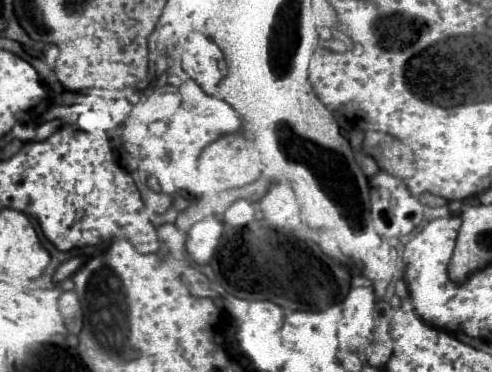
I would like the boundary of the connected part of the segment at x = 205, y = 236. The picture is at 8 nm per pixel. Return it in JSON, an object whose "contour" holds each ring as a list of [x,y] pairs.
{"contour":[[[208,216],[200,222],[196,222],[188,232],[186,232],[186,242],[184,248],[188,256],[196,264],[208,264],[214,256],[214,250],[220,242],[224,230],[224,222],[216,216]]]}

